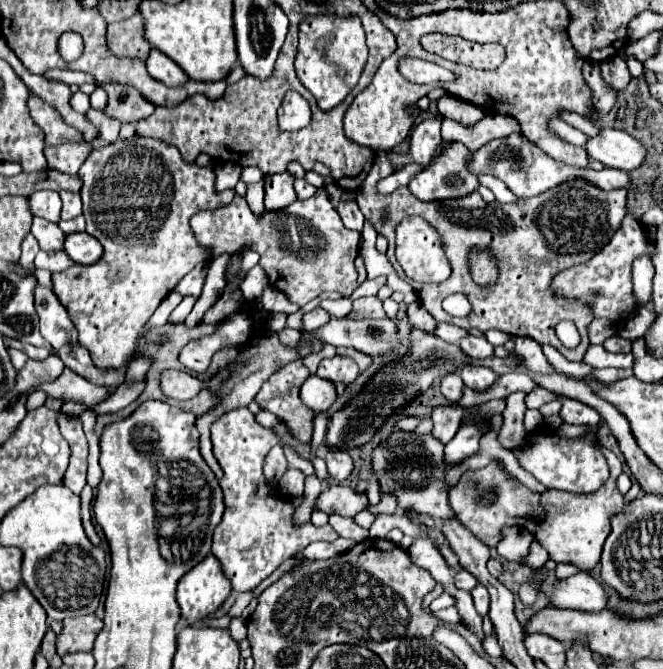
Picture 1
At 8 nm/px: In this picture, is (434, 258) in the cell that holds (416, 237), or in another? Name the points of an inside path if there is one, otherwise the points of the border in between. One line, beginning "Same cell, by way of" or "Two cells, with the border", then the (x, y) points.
Same cell, by way of (426, 247)

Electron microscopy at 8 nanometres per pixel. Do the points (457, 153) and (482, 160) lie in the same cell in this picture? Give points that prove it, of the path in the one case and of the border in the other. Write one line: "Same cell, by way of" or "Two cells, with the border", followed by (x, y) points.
Two cells, with the border (473, 153), (471, 157), (470, 166), (472, 172), (476, 173), (477, 175)

